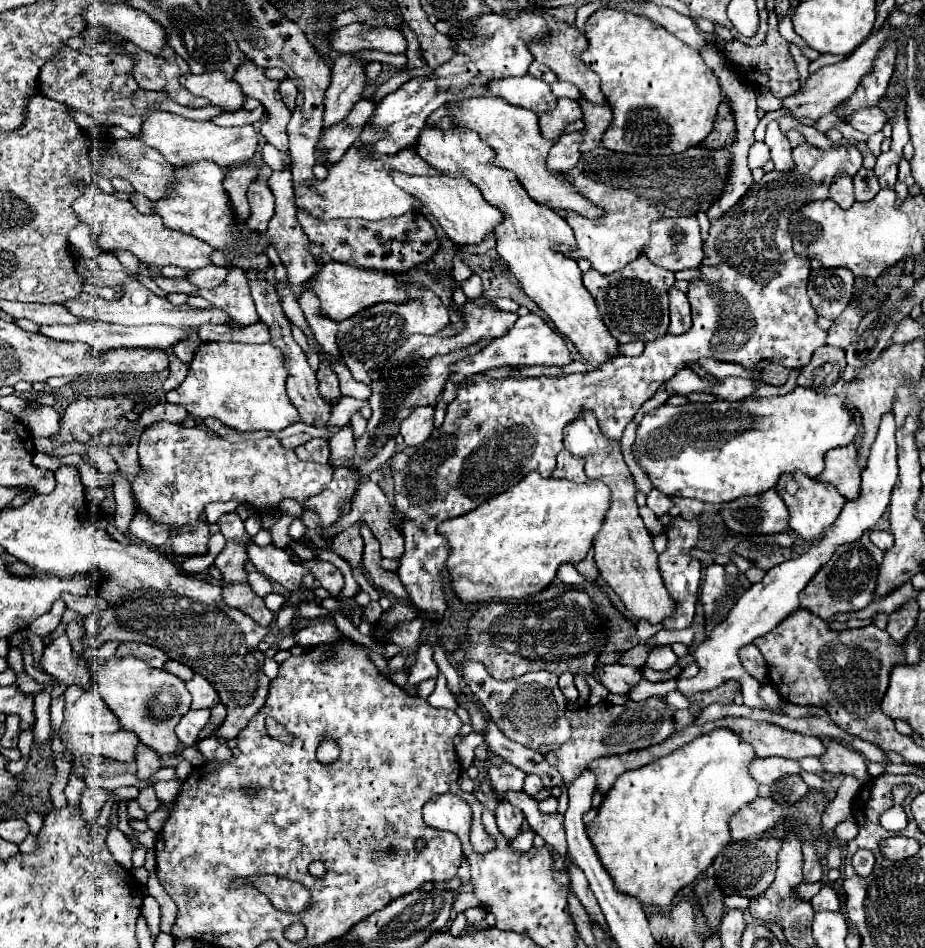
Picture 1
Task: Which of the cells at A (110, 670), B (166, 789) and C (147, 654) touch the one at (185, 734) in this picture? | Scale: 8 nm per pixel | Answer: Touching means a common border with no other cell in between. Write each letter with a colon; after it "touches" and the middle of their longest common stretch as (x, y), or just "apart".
A: touches (176, 725)
B: apart
C: apart

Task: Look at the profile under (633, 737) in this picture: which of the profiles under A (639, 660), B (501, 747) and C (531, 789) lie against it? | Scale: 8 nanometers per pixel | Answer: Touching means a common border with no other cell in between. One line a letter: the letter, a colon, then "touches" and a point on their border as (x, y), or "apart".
A: apart
B: touches (555, 767)
C: apart

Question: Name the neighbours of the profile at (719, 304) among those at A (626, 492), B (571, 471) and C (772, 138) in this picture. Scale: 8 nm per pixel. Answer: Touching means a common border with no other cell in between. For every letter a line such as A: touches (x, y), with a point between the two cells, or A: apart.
A: touches (598, 426)
B: touches (556, 462)
C: touches (793, 163)

